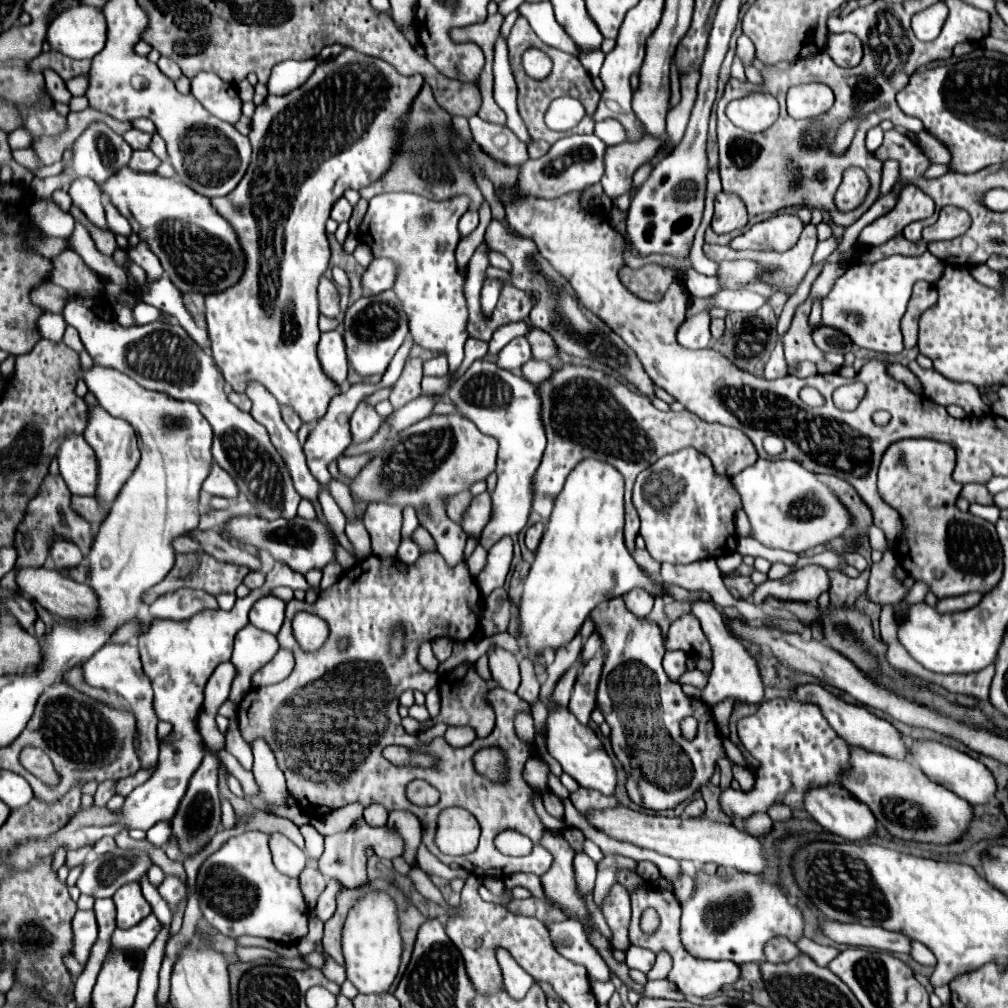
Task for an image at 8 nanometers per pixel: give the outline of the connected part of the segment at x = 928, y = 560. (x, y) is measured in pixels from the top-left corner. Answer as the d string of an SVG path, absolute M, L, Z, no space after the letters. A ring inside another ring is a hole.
M900 440L888 446L882 456L882 464L878 470L878 492L884 502L888 502L902 518L904 532L896 542L896 558L900 566L906 570L914 582L924 582L938 598L962 596L968 592L990 592L998 582L998 560L988 562L988 546L998 546L994 532L988 532L988 522L982 518L974 518L970 512L960 512L956 508L956 498L960 494L962 484L952 480L956 454L950 444L942 444L936 440Z

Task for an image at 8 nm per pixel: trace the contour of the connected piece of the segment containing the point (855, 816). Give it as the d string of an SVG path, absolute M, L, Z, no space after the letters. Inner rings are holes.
M842 786L816 788L816 792L808 794L808 814L824 830L848 842L866 840L876 832L876 818L870 808Z

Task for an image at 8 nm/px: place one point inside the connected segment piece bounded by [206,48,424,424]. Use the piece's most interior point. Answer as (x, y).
(338, 130)

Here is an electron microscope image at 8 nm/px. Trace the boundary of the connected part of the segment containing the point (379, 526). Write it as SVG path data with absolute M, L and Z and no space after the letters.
M372 502L364 514L364 526L378 558L394 558L400 545L402 508L392 502Z

